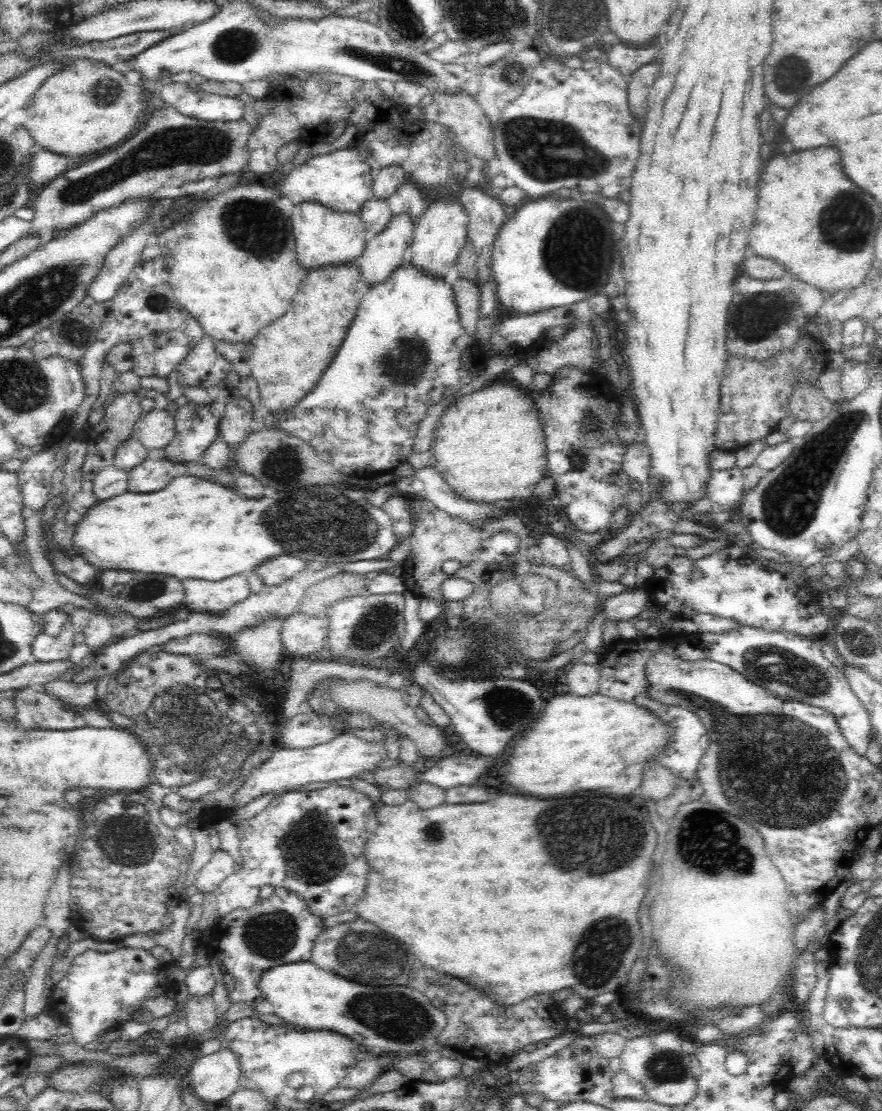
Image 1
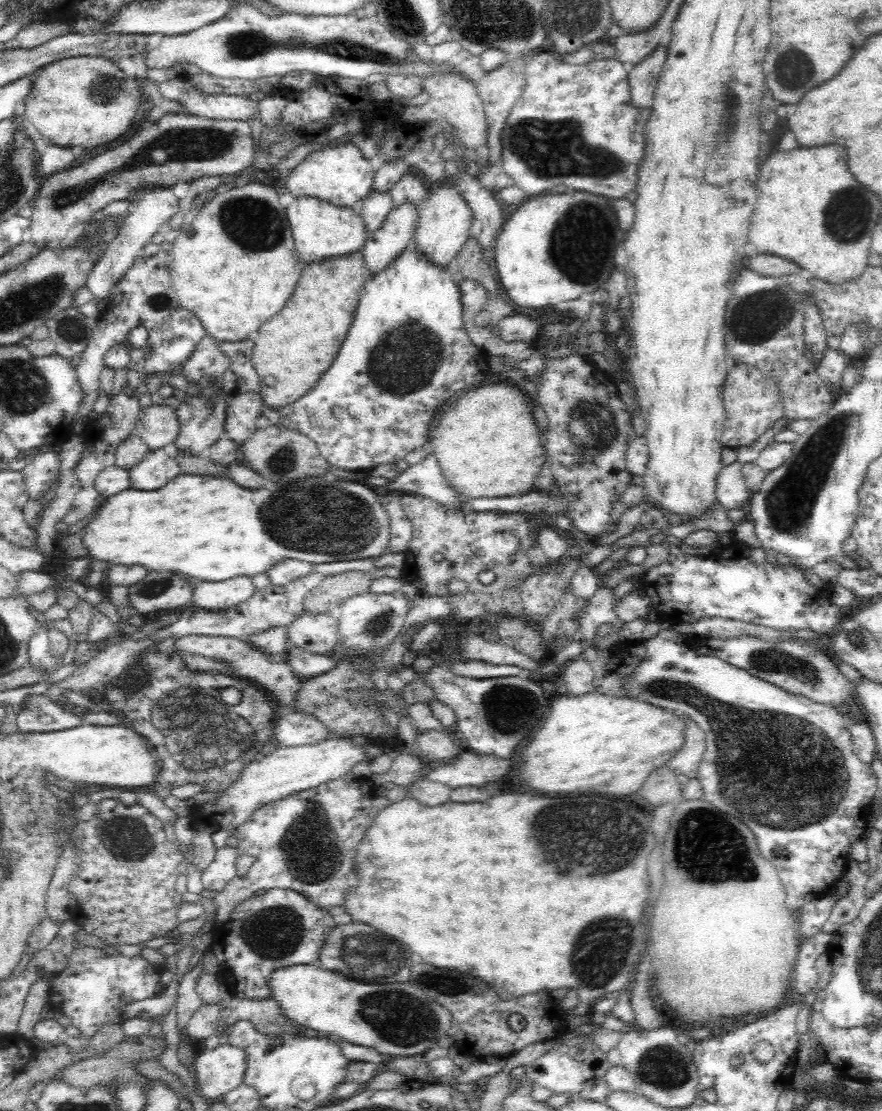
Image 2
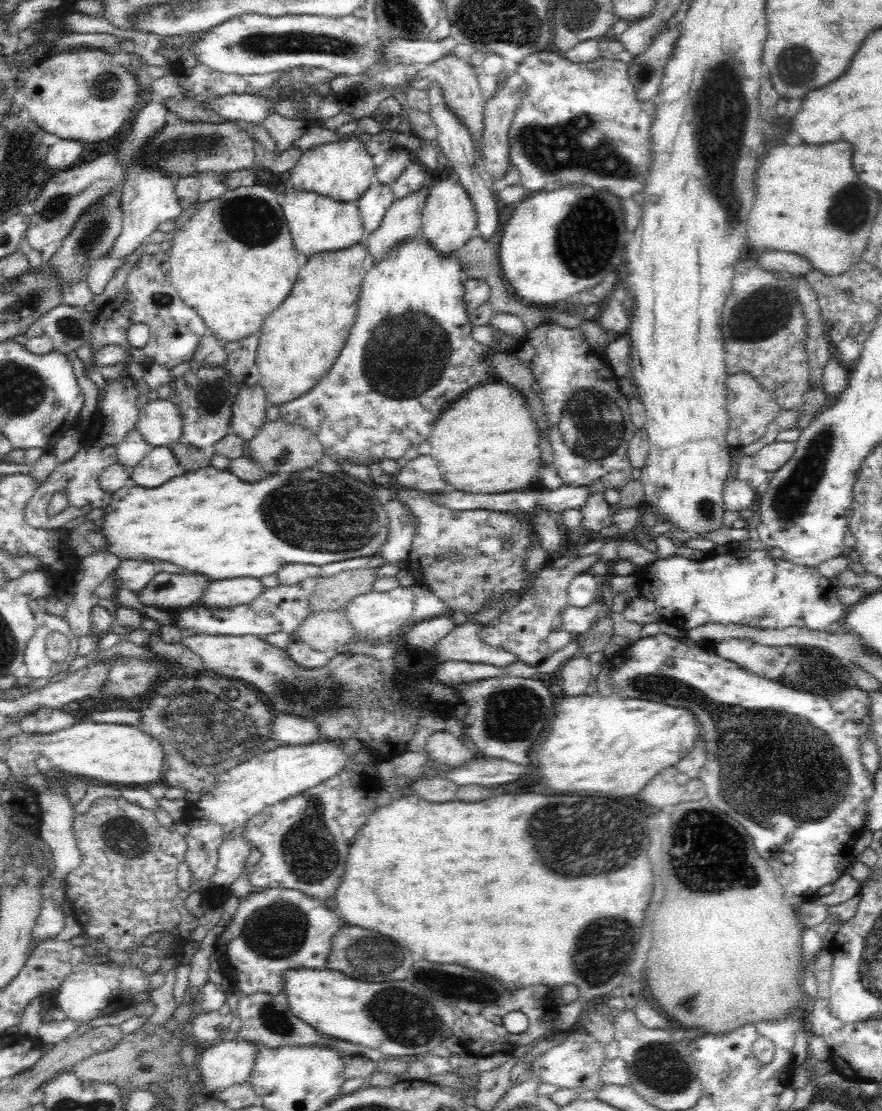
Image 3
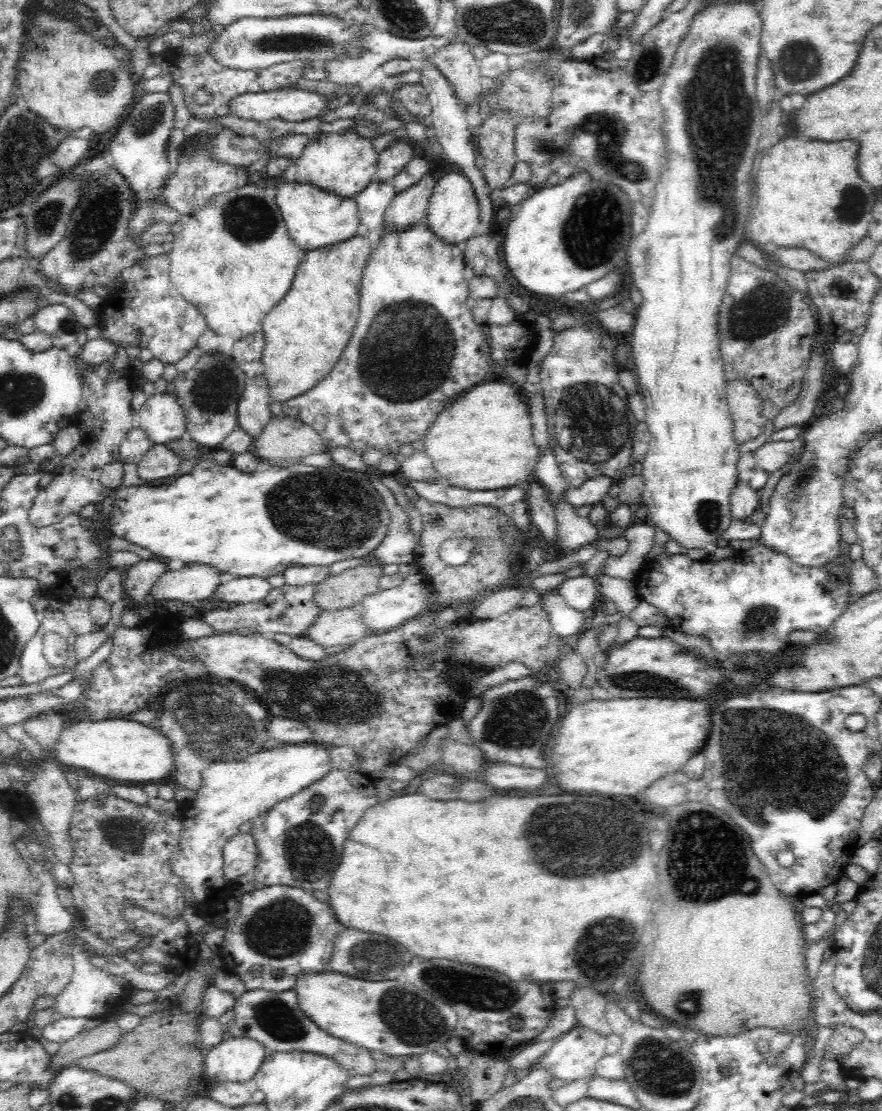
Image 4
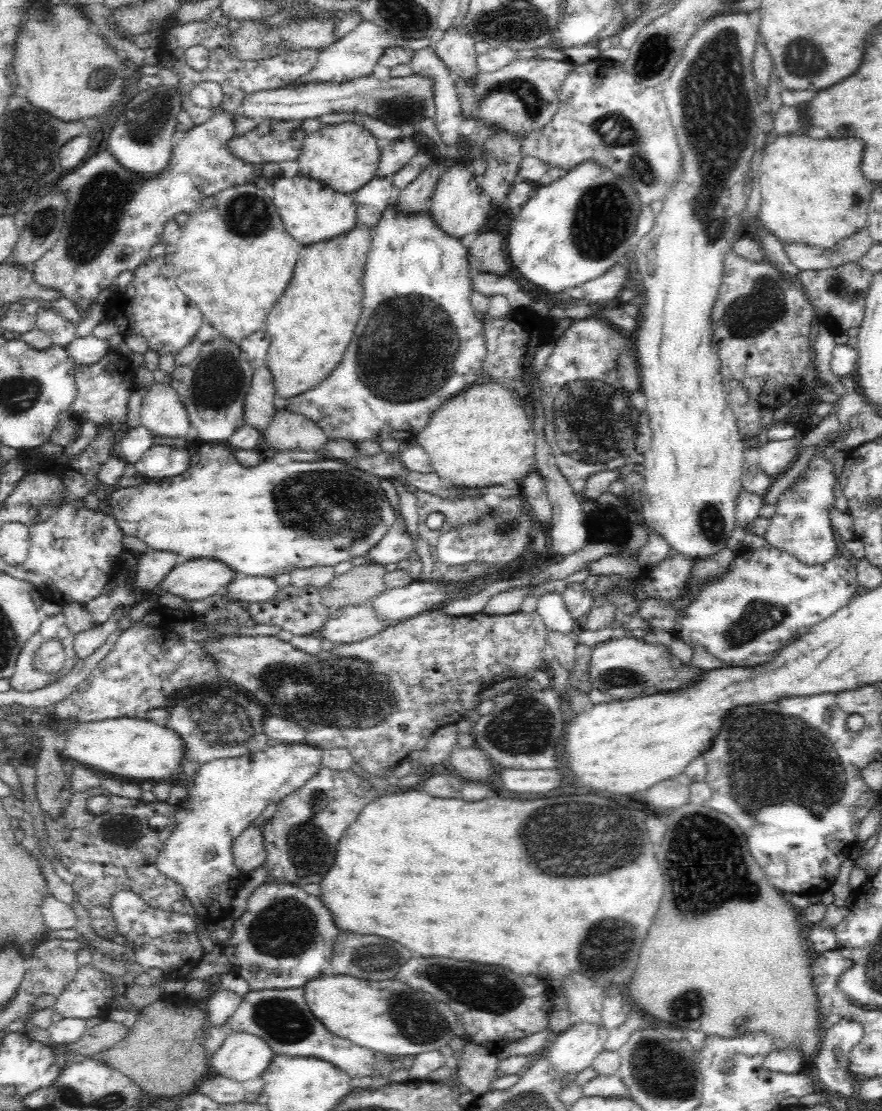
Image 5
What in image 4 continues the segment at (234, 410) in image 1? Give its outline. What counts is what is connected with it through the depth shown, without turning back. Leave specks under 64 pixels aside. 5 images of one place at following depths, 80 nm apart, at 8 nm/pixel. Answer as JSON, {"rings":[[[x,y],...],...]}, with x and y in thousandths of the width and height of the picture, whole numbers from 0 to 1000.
{"rings":[[[404,212],[400,215],[344,229],[331,257],[322,266],[322,270],[299,286],[299,293],[297,293],[299,314],[296,321],[298,338],[280,342],[277,354],[268,364],[269,384],[277,387],[283,393],[293,394],[299,383],[308,377],[307,361],[321,363],[341,356],[359,347],[376,334],[376,329],[381,328],[381,324],[385,322],[385,317],[392,313],[399,302],[399,297],[406,286],[409,252],[423,224],[424,221],[420,219],[417,212]]]}

